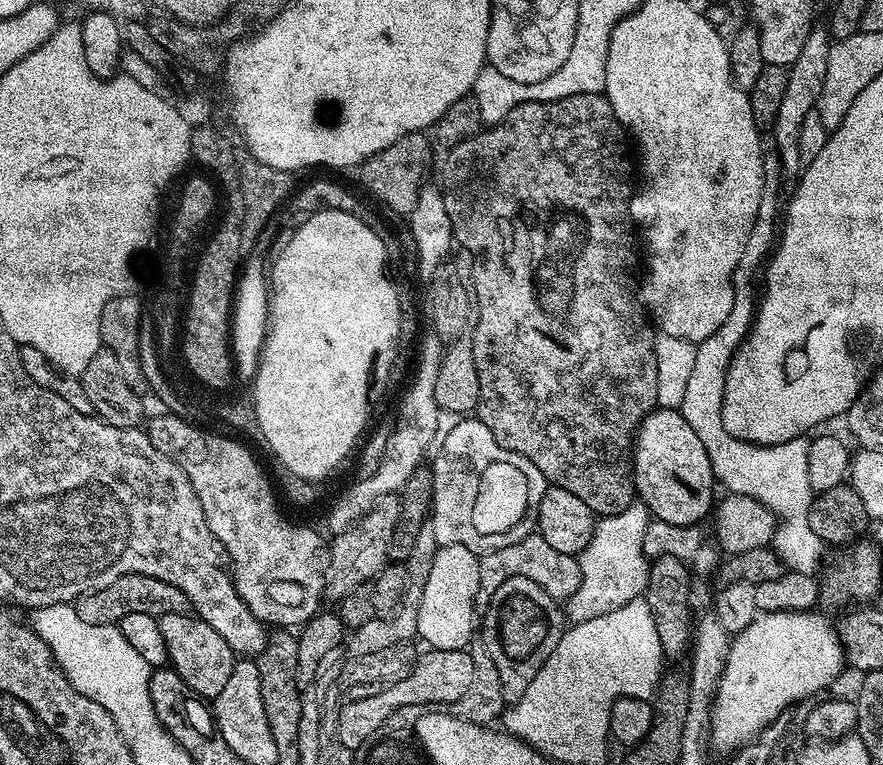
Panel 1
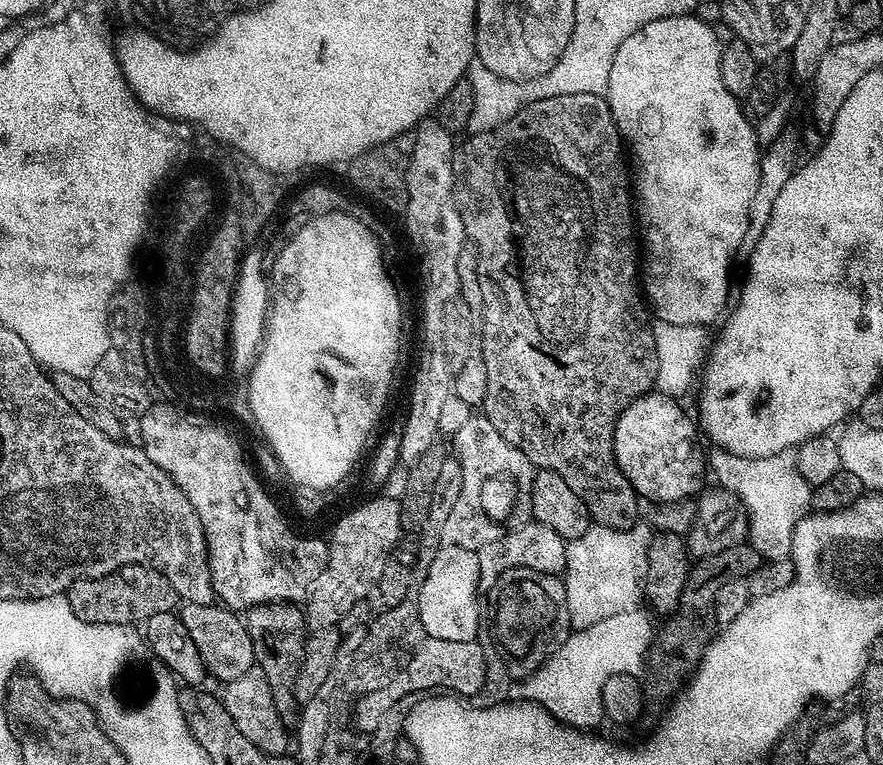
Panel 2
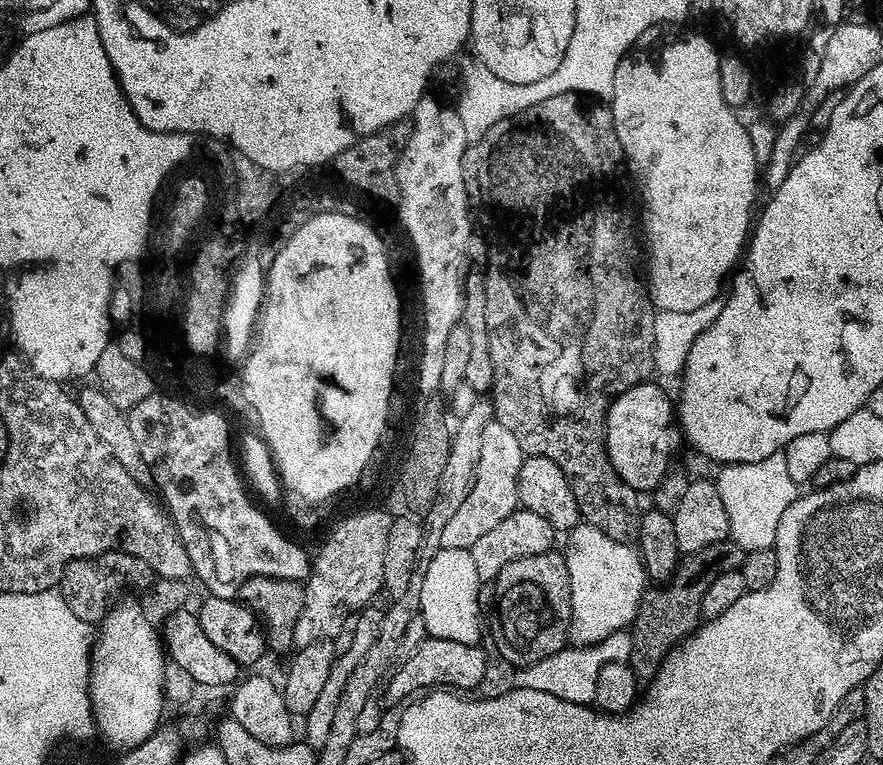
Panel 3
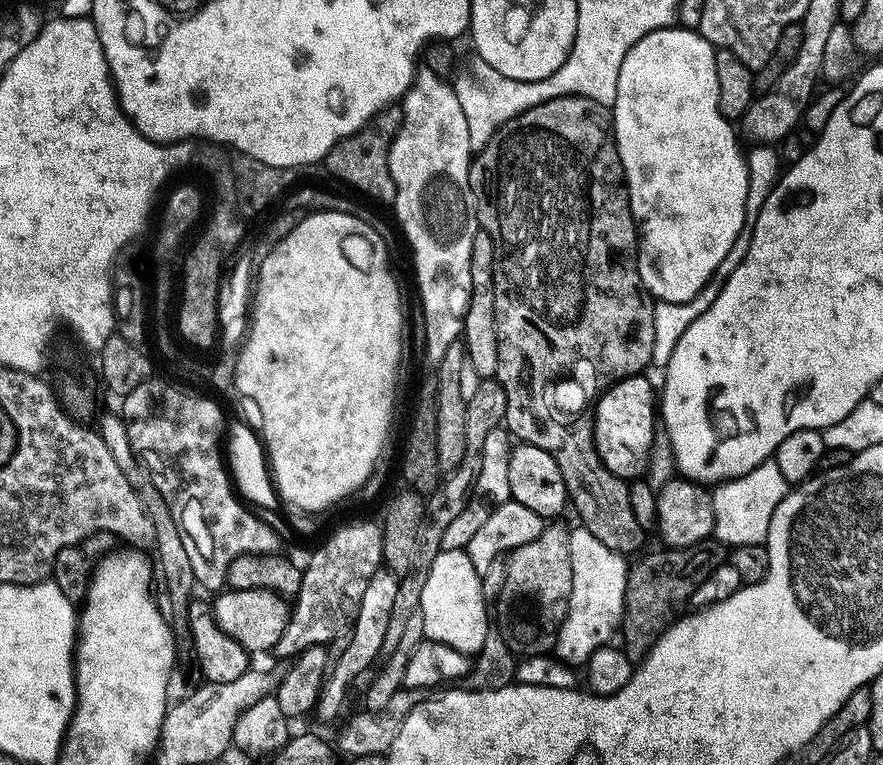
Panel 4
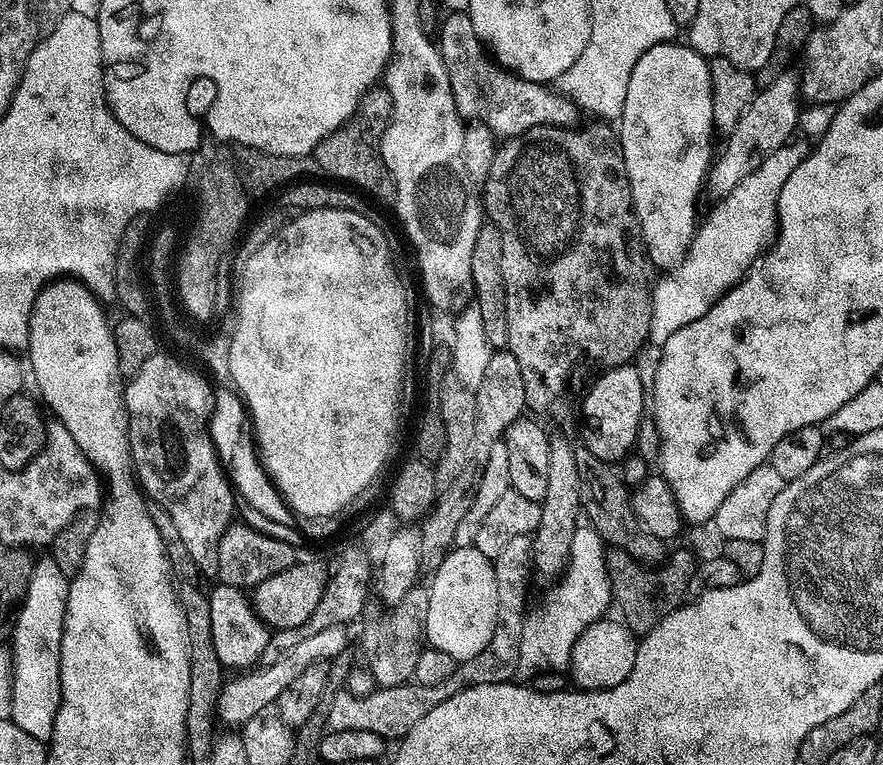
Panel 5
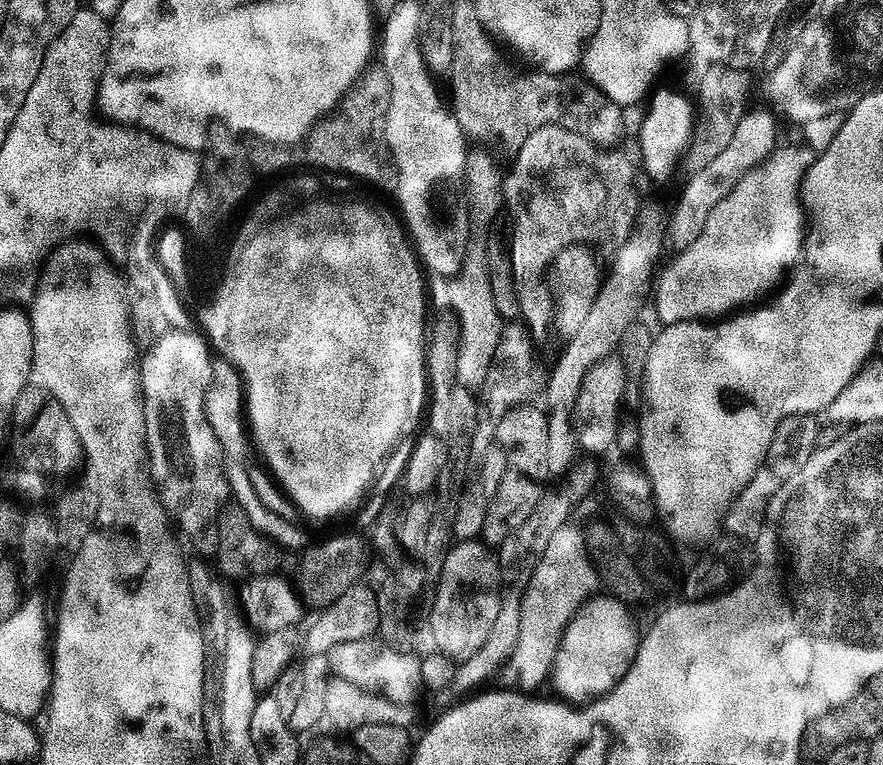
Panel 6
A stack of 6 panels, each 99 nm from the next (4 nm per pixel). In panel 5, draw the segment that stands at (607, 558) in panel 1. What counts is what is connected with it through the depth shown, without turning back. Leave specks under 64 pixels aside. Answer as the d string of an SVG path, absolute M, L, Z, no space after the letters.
M591 526L577 527L574 534L574 542L570 542L570 554L568 555L568 566L559 579L560 585L549 594L544 605L532 613L524 621L522 630L522 642L520 643L520 663L525 669L536 668L537 673L541 672L562 672L569 671L572 662L572 648L575 647L579 638L592 624L598 620L605 619L604 612L613 603L612 587L608 577L606 566L606 545L599 534Z

